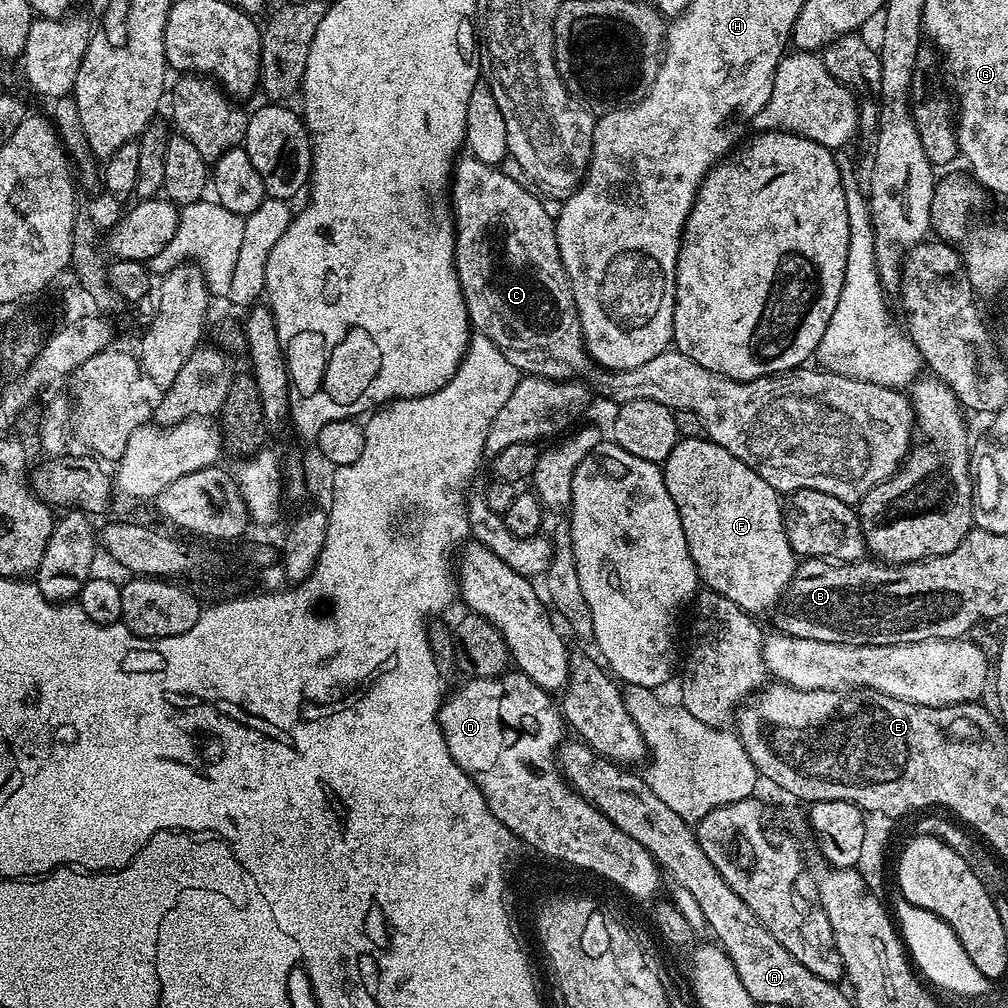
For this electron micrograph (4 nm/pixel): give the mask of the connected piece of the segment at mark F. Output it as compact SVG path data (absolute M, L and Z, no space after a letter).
M680 438L662 463L662 471L666 482L666 490L670 490L670 498L674 498L674 506L678 510L678 518L682 518L682 534L686 534L686 546L694 558L696 575L702 581L703 587L709 592L722 594L722 598L730 598L730 602L734 602L742 611L749 614L768 612L775 604L777 607L781 603L782 597L792 587L792 579L796 573L798 563L798 557L792 551L788 536L784 532L784 508L782 507L781 493L772 488L770 482L766 482L766 478L762 478L753 468L746 466L746 462L734 458L734 454L730 454L728 448L718 446L714 441L707 438L702 440L698 438Z

